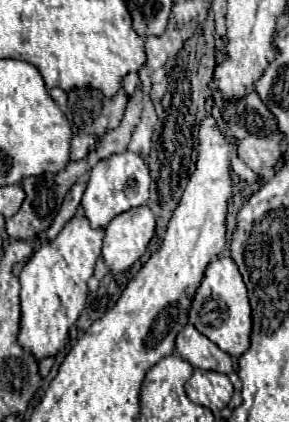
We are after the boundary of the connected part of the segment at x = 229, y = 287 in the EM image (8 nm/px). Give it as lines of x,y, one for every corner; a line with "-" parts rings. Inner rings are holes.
219,257
205,269
205,279
189,307
189,323
233,359
247,351
251,335
251,307
245,283
231,257

